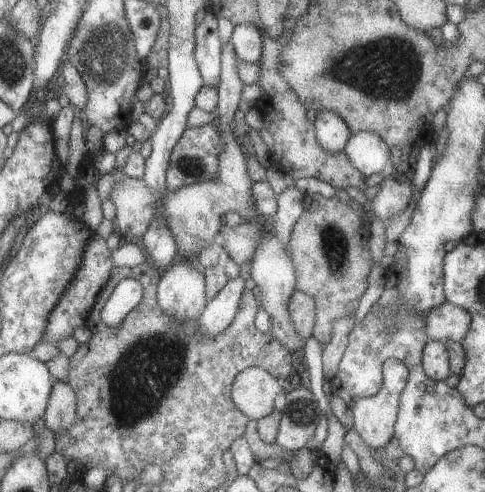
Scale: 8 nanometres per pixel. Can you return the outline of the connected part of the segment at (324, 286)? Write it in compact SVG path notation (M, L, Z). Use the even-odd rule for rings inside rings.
M318 193L307 194L303 200L303 212L292 226L289 242L285 246L286 252L292 260L294 274L296 274L295 291L309 295L315 303L315 322L311 336L320 344L330 342L332 324L338 318L353 316L360 297L368 287L368 274L373 265L370 256L367 223L351 207L346 206L336 198L324 198Z

